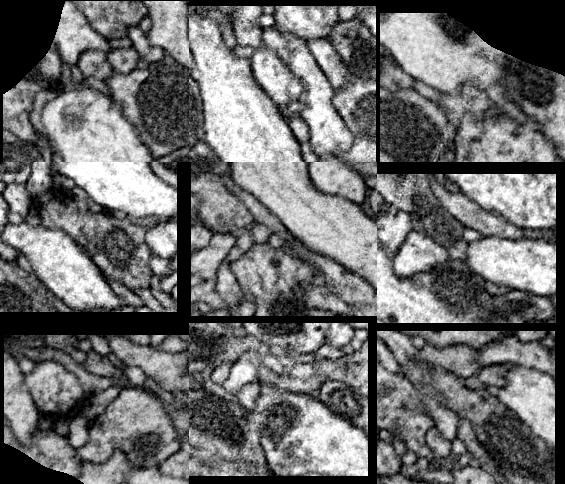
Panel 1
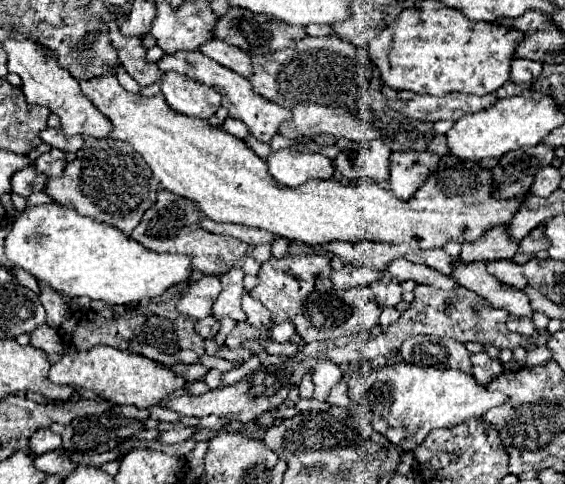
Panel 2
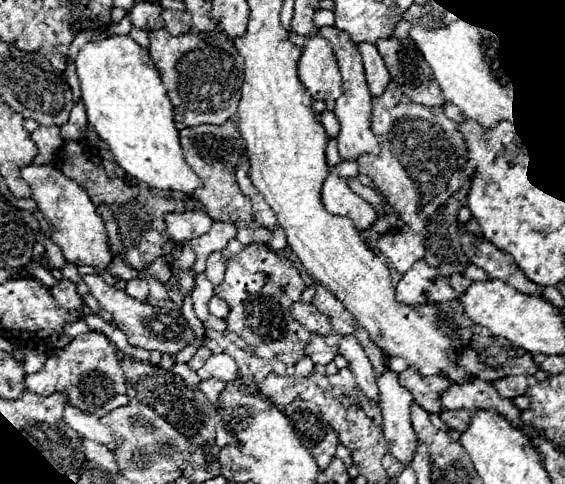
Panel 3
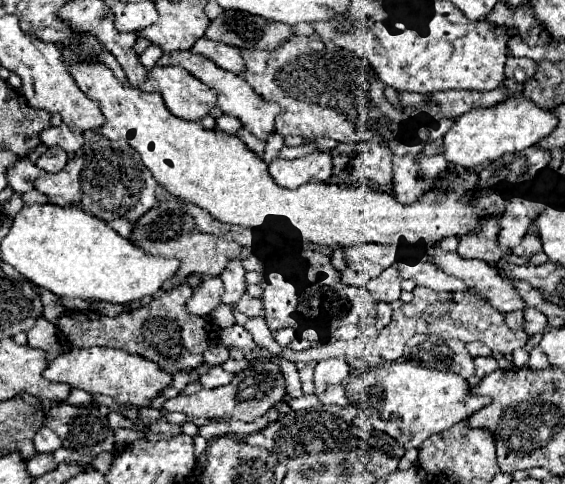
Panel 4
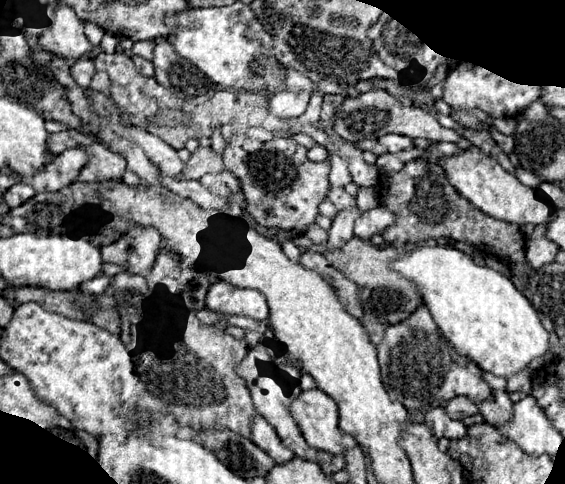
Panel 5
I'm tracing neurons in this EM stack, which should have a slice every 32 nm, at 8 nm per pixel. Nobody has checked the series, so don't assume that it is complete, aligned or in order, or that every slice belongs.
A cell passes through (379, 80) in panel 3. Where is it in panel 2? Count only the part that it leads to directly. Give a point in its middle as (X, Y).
(232, 58)

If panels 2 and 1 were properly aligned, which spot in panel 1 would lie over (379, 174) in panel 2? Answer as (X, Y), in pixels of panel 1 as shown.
(391, 243)

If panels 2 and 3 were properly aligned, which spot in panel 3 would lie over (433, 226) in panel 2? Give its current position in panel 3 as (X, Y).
(400, 337)

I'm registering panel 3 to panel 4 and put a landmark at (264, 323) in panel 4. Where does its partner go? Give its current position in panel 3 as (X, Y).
(212, 286)

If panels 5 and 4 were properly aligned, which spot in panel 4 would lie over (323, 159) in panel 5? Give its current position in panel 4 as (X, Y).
(278, 334)

